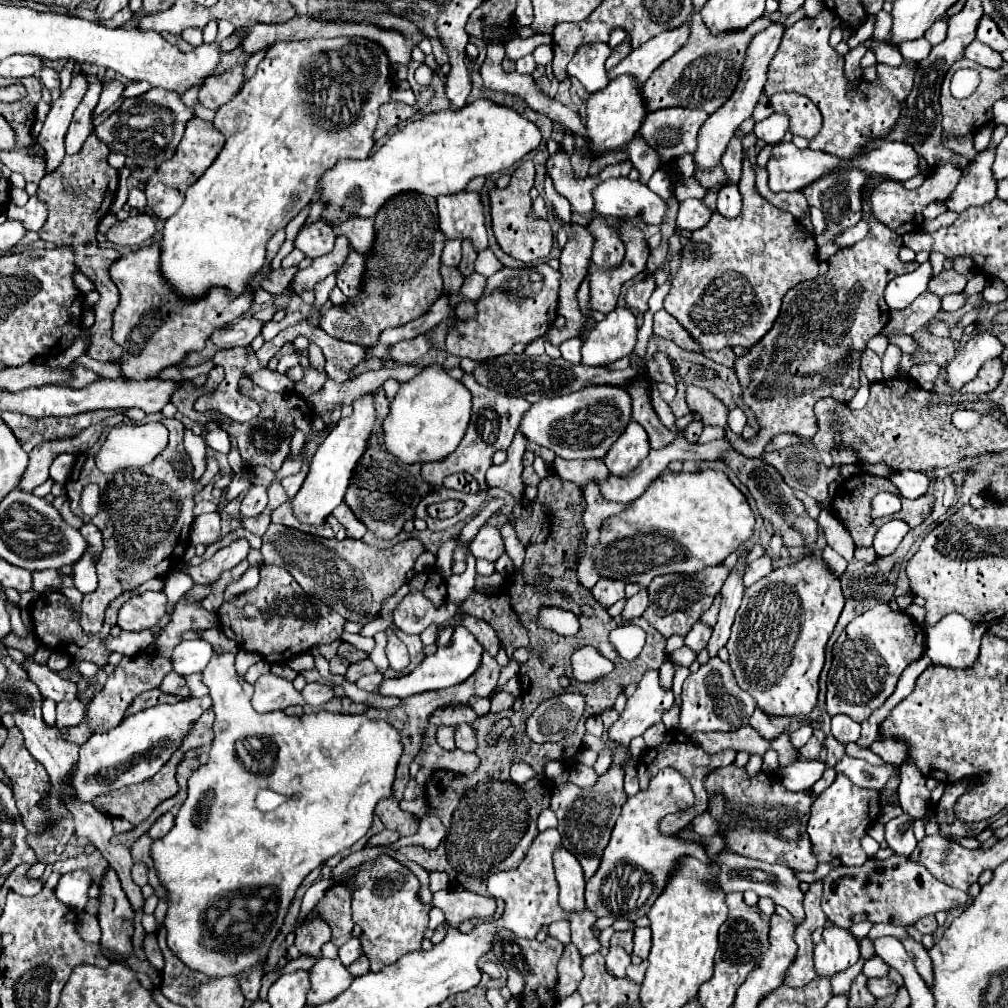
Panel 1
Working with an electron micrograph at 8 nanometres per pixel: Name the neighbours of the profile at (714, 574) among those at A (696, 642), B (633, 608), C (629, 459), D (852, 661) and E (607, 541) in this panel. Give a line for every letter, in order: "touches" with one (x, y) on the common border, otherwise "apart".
A: touches (690, 628)
B: touches (648, 600)
C: apart
D: apart
E: touches (683, 573)

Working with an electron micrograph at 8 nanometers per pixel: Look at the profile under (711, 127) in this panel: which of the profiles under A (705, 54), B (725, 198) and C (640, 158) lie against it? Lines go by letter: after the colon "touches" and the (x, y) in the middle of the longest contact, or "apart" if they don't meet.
A: touches (740, 70)
B: apart
C: apart

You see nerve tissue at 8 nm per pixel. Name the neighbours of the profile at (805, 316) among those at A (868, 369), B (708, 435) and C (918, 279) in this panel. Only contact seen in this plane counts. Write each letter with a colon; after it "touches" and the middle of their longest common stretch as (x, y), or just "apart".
A: touches (860, 358)
B: touches (720, 427)
C: touches (890, 280)

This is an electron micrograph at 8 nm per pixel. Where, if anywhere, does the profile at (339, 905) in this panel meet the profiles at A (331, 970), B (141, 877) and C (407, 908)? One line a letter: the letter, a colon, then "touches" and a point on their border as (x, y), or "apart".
A: apart
B: apart
C: touches (350, 898)

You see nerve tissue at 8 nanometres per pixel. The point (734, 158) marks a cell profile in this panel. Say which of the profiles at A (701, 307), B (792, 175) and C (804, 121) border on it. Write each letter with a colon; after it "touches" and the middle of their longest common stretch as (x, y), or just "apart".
A: touches (741, 169)
B: apart
C: apart

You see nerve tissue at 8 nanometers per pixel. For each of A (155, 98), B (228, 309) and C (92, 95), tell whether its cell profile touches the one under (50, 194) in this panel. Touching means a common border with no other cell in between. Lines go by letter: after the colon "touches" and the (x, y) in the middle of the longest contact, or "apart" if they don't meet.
A: touches (102, 141)
B: touches (115, 308)
C: touches (81, 145)

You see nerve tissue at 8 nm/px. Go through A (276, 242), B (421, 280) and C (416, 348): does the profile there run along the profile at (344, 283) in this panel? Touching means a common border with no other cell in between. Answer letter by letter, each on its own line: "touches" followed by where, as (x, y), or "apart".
A: apart
B: touches (363, 277)
C: apart

